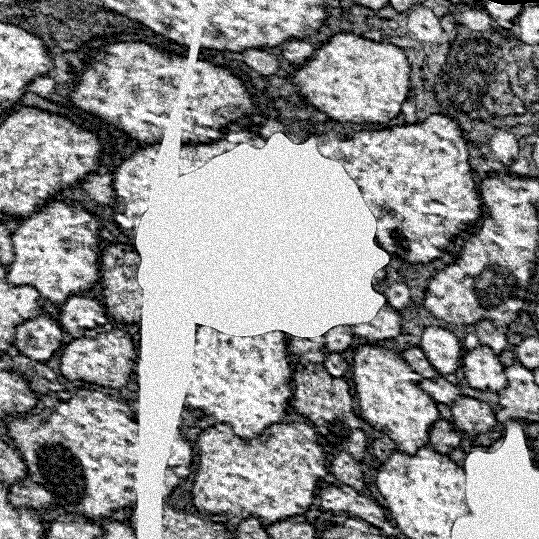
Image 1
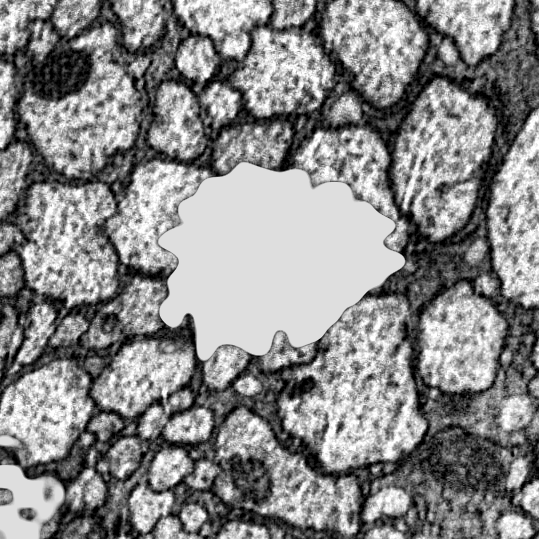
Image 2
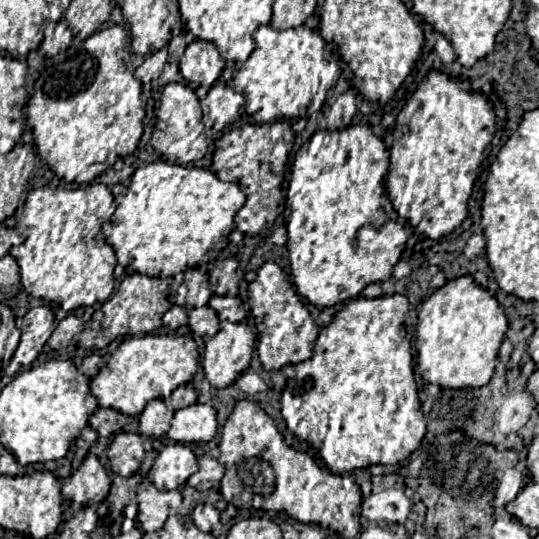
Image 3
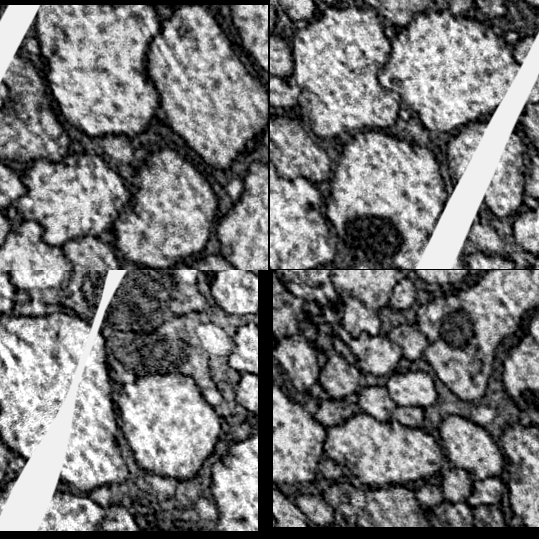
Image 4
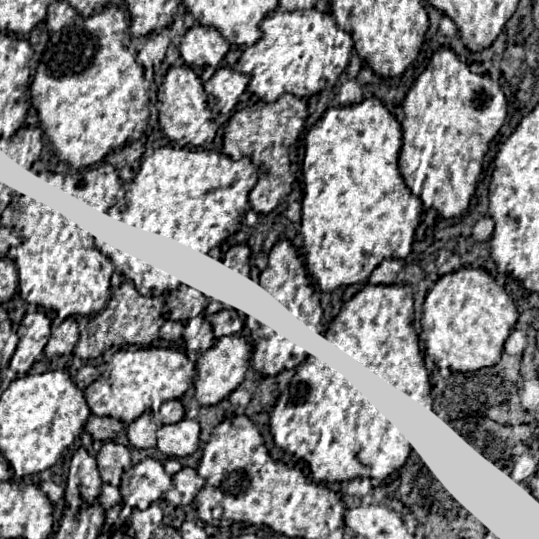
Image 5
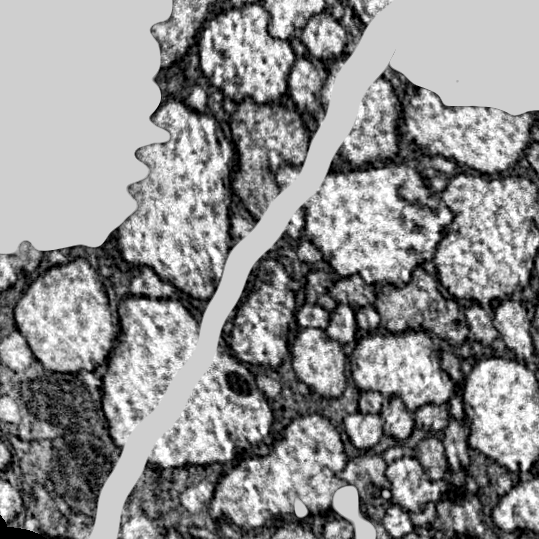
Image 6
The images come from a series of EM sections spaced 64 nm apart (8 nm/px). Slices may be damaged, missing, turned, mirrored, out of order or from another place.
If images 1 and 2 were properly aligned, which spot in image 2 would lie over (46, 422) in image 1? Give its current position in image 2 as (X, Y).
(113, 62)

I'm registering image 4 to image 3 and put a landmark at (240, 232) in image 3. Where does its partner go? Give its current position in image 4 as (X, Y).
(516, 41)

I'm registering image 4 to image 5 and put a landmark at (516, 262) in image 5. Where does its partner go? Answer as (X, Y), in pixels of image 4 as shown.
(232, 473)

